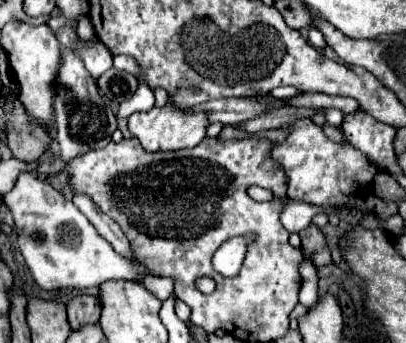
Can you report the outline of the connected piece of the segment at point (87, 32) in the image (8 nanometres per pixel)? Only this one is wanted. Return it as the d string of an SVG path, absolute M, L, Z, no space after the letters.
M81 16L77 27L78 36L83 40L90 40L94 36L94 29L88 16Z

